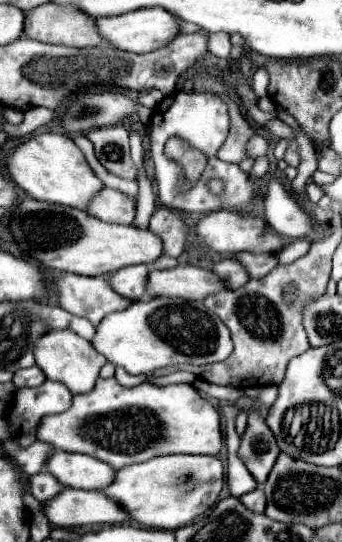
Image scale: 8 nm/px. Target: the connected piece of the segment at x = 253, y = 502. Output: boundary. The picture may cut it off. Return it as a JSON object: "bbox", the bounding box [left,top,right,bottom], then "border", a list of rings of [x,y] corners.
{"bbox":[241,487,265,513],"border":[[[257,487],[255,491],[243,495],[241,501],[243,501],[243,505],[247,505],[247,509],[251,509],[253,513],[263,513],[263,511],[265,511],[265,493],[263,493],[263,487]]]}

